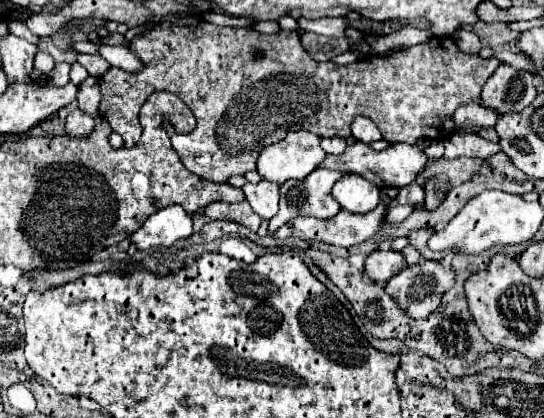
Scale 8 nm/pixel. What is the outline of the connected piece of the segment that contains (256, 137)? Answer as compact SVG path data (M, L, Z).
M198 22L196 26L172 26L160 24L150 32L134 38L130 42L132 52L142 58L144 66L140 72L132 74L122 68L110 68L100 78L100 114L110 122L112 130L124 138L124 146L132 148L140 140L140 122L138 112L146 98L154 90L168 90L176 94L182 102L188 104L196 116L196 128L190 134L177 133L168 120L164 128L170 134L172 147L182 164L204 180L226 182L230 174L244 176L250 170L256 170L258 152L264 146L280 142L290 130L308 130L320 138L332 136L350 136L350 124L356 116L370 118L376 122L382 138L390 144L408 142L416 144L420 138L440 138L454 132L452 112L460 104L480 102L480 90L486 84L488 76L500 66L496 58L480 58L476 54L464 54L458 50L452 38L430 38L424 44L410 46L406 50L392 52L390 56L370 56L362 62L338 66L334 62L316 62L302 48L296 32L280 34L258 34L250 28L224 28L210 22Z

